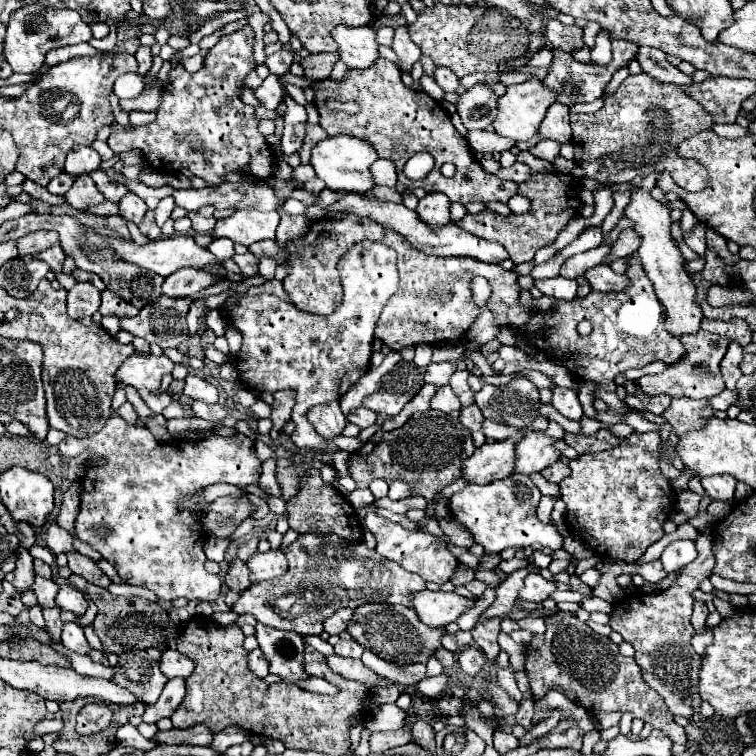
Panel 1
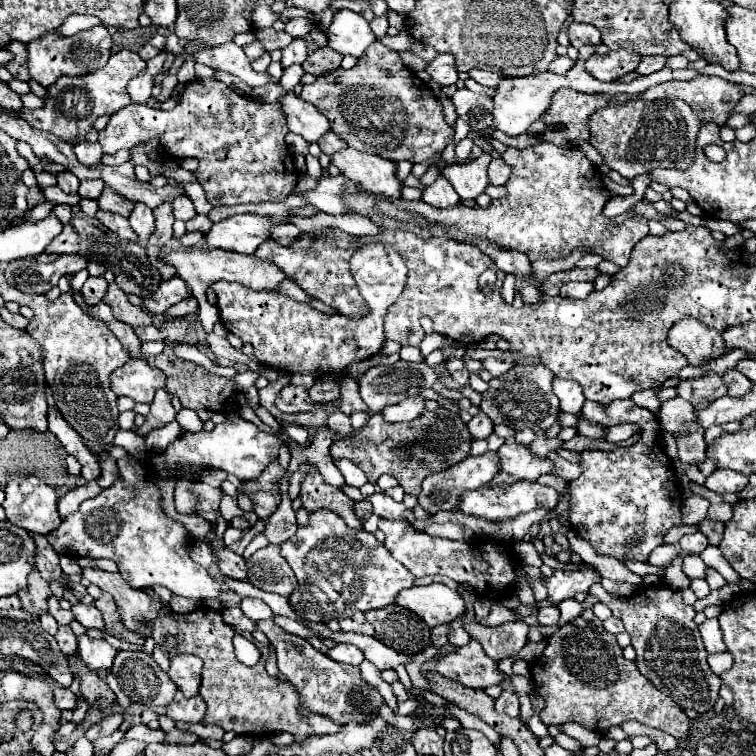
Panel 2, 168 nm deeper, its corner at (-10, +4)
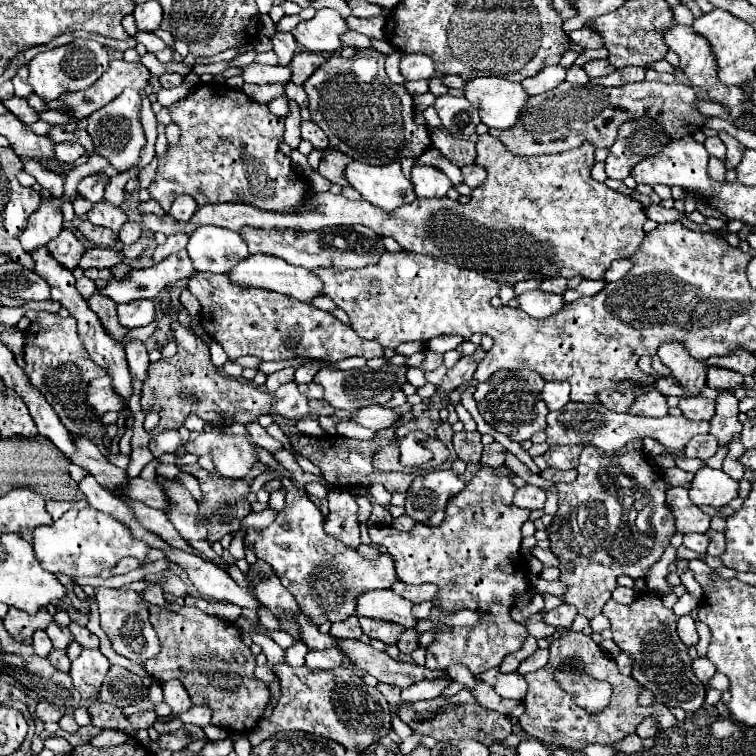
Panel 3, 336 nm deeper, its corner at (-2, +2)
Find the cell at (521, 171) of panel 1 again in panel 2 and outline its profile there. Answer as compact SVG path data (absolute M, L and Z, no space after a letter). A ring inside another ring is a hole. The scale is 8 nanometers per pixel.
M492 160L488 166L488 178L492 186L504 186L512 174L512 168L504 160Z

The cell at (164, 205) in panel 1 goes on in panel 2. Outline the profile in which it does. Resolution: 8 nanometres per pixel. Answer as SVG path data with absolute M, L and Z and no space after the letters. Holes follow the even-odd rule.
M182 196L182 198L176 198L174 202L172 202L172 212L174 212L174 218L176 220L190 220L190 218L194 218L196 216L196 210L194 210L194 206L192 206L192 202L190 202L190 198L188 196Z

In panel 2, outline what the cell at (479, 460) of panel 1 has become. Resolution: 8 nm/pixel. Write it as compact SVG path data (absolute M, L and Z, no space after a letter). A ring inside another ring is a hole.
M488 450L482 456L468 456L464 462L458 462L456 466L450 466L448 470L440 474L432 474L422 482L422 492L418 496L418 502L428 512L450 511L456 508L460 496L468 490L476 490L482 484L492 482L492 478L500 472L500 456L498 452Z

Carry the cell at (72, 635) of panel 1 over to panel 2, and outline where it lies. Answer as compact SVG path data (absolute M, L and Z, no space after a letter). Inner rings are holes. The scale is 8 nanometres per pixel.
M88 634L78 636L78 652L80 652L84 664L96 672L110 670L114 658L118 654L118 650L112 648L106 640L102 640L102 638L96 640L96 638L90 638Z

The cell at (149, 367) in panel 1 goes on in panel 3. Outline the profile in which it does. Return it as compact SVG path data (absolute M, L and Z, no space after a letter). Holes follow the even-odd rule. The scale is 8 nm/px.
M102 376L92 380L92 384L88 384L88 392L86 392L86 404L96 412L96 416L104 416L110 410L122 412L124 404L120 400L120 396L116 396L114 388L112 388L112 380L110 376Z

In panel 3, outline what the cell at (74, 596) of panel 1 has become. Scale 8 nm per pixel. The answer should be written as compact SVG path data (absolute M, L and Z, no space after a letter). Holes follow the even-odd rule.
M70 624L68 626L70 628L70 632L74 634L74 638L76 638L76 642L82 646L82 648L98 648L98 638L94 636L94 634L90 634L84 626L78 626L78 624Z

